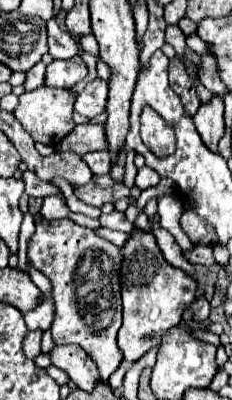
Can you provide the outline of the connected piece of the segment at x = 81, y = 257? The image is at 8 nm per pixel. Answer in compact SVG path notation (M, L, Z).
M57 219L37 223L27 257L31 265L45 273L53 283L53 341L57 345L81 345L97 363L101 381L107 381L123 361L123 353L119 353L117 345L117 331L121 327L121 249L97 237L93 229L81 227L71 219Z

